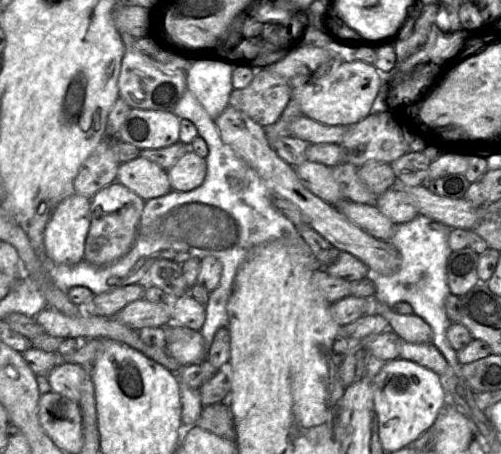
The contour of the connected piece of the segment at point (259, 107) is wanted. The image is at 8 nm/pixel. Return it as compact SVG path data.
M267 70L255 72L251 83L242 89L233 89L229 105L244 112L260 126L274 124L292 98L288 80Z

